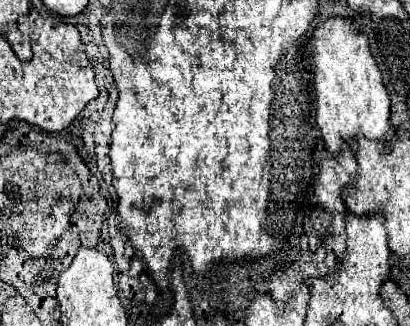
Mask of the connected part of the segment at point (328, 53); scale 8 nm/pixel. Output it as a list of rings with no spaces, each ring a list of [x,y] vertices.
[[[329,18],[315,28],[309,52],[317,94],[317,124],[327,150],[331,154],[339,154],[343,142],[359,134],[367,138],[385,138],[391,130],[389,94],[377,62],[373,60],[367,34],[359,32],[343,18]]]

